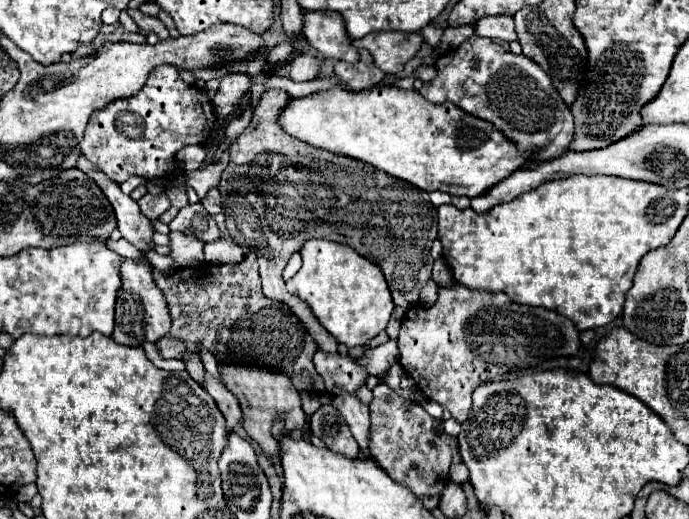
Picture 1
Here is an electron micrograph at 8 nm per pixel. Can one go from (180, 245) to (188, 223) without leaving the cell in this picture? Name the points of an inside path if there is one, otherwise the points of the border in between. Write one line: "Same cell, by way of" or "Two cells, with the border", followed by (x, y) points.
Two cells, with the border (170, 231), (179, 231), (183, 234), (194, 236), (195, 238), (198, 238), (199, 240), (202, 240), (205, 243)

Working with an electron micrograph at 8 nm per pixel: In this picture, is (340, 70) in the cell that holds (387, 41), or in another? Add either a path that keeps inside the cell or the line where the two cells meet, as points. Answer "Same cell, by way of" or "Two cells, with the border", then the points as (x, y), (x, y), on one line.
Two cells, with the border (364, 52), (369, 51), (378, 69), (383, 70), (386, 74)

